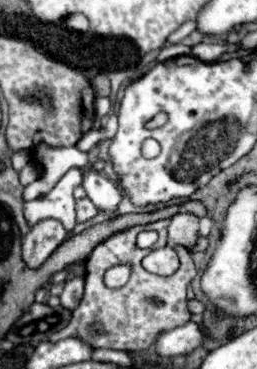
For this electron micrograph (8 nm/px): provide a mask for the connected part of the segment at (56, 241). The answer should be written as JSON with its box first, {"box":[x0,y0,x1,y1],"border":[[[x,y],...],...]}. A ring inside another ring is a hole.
{"box":[23,219,65,269],"border":[[[57,219],[37,223],[23,239],[23,261],[29,269],[39,269],[49,255],[65,241],[65,227]]]}

